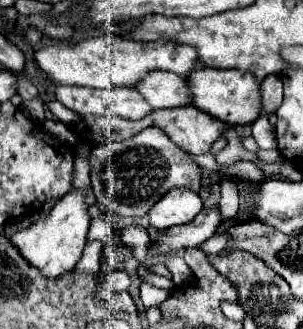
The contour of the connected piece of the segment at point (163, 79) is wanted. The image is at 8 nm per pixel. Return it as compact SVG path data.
M148 72L144 80L136 84L136 90L156 108L184 108L192 106L192 96L184 78L172 72Z

